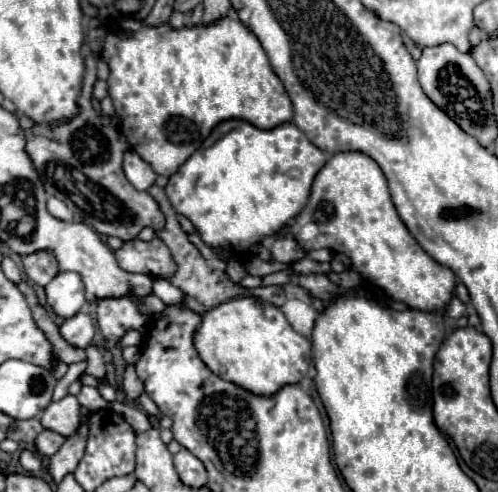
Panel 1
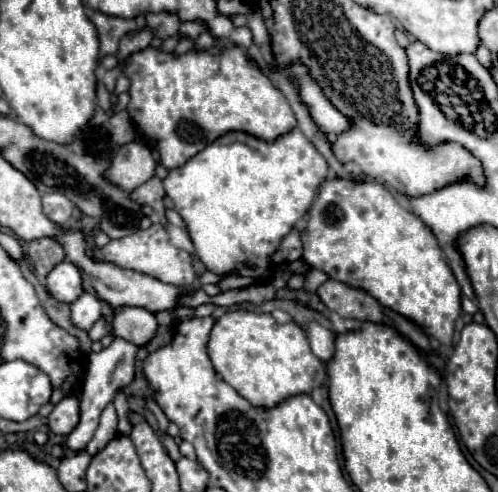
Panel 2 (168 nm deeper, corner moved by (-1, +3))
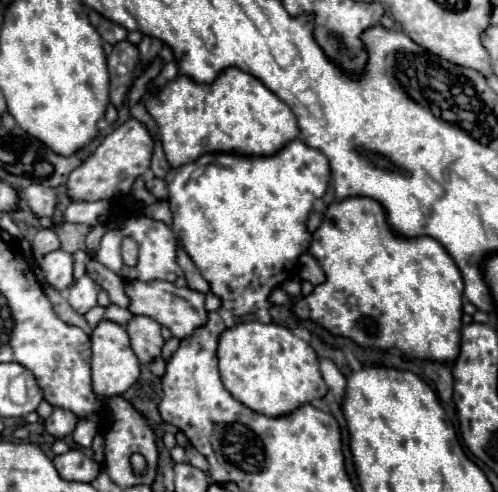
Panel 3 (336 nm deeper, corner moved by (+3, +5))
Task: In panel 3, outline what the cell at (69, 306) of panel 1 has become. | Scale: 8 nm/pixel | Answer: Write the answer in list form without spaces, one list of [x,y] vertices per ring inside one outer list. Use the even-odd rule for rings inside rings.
[[[55,250],[49,252],[41,260],[41,270],[45,274],[45,280],[55,288],[55,290],[67,290],[73,284],[73,258],[69,252]]]

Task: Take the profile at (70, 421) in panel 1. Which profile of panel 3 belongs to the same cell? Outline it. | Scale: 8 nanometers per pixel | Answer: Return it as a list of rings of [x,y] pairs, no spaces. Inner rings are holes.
[[[55,408],[53,414],[45,420],[47,432],[55,438],[69,436],[73,432],[75,424],[77,424],[77,416],[71,410],[65,410],[65,408]]]

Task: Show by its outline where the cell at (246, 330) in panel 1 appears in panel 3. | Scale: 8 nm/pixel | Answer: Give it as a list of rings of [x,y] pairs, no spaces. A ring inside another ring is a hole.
[[[249,320],[227,328],[219,336],[217,358],[221,380],[231,396],[265,416],[289,414],[301,404],[309,404],[327,394],[315,350],[305,340],[293,336],[289,328],[273,322],[263,324],[259,320]]]

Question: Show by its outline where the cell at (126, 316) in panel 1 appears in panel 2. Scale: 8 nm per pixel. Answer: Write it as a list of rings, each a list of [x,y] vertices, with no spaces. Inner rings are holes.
[[[143,308],[113,310],[113,334],[129,340],[135,346],[145,346],[157,334],[157,318]]]

